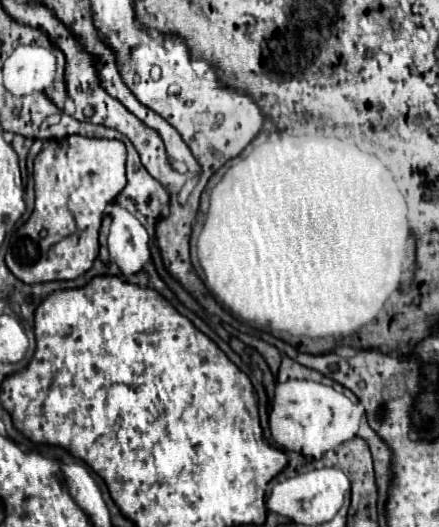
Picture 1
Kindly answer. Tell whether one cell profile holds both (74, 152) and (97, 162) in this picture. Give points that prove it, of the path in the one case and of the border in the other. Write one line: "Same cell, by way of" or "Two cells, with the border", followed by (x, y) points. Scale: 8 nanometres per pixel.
Same cell, by way of (85, 156)

